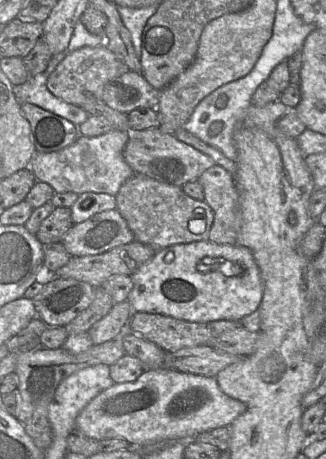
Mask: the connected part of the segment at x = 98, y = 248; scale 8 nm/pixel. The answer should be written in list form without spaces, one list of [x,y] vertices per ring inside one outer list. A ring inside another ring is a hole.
[[[118,209],[99,212],[73,224],[61,242],[72,257],[96,255],[135,240]]]

